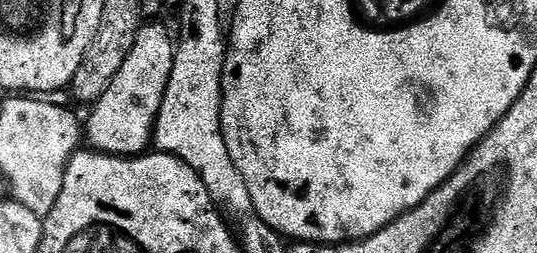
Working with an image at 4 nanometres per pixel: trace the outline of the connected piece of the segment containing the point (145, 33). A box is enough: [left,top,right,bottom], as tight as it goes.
[85,22,176,157]

